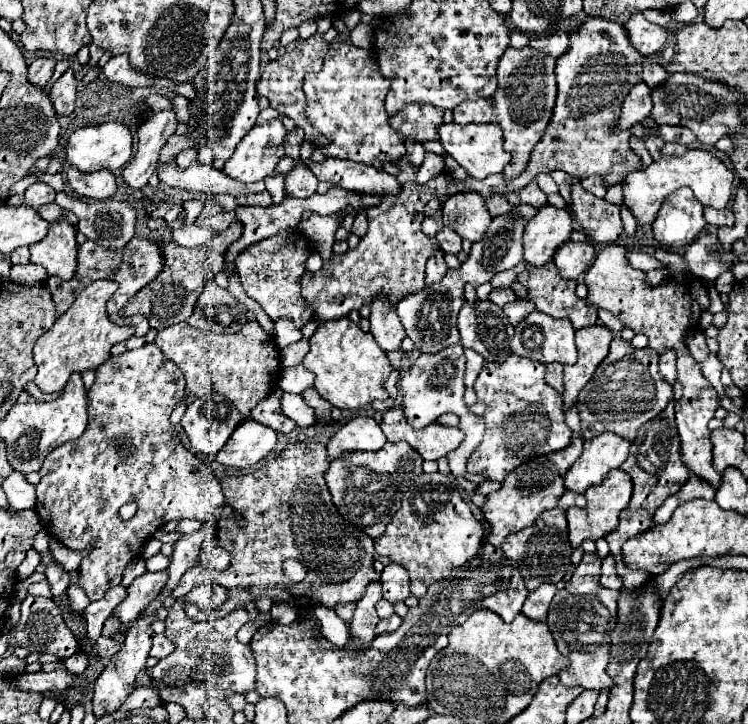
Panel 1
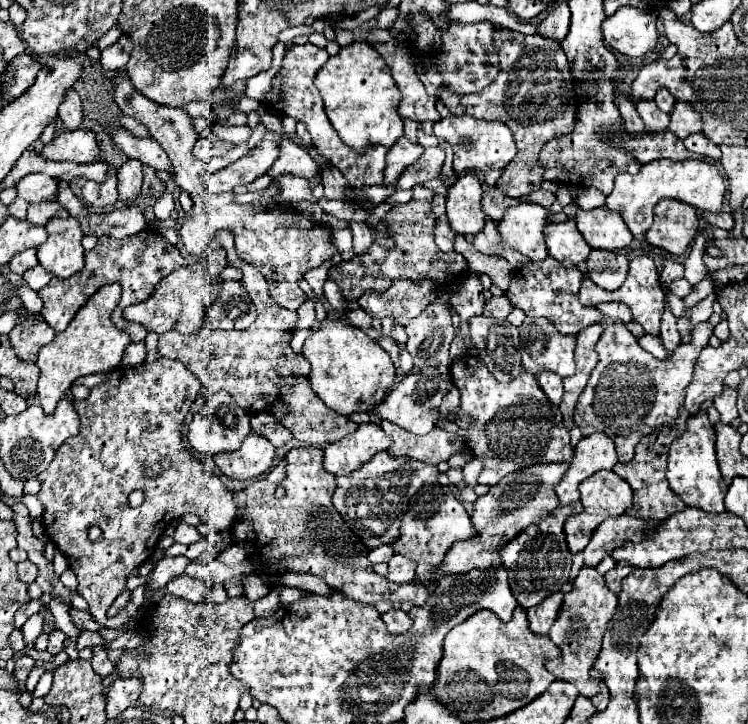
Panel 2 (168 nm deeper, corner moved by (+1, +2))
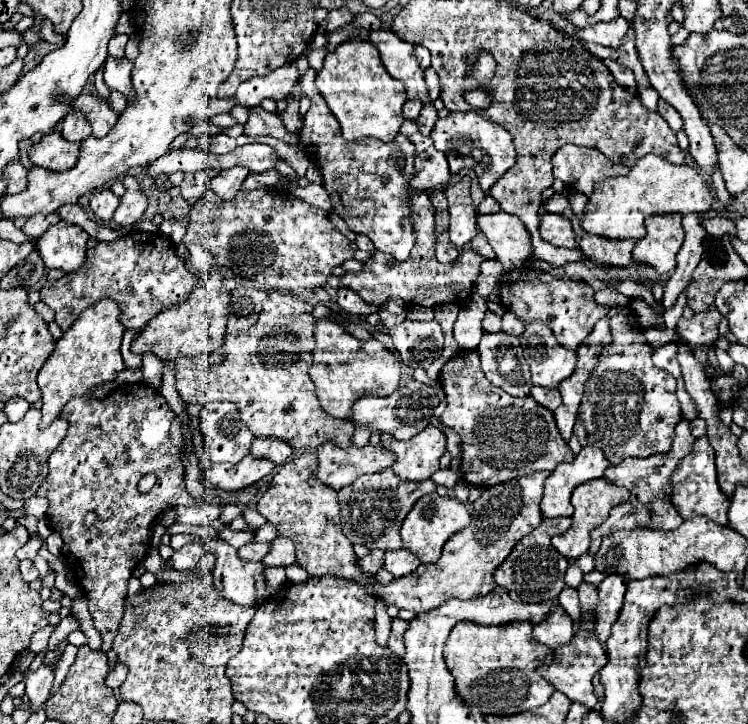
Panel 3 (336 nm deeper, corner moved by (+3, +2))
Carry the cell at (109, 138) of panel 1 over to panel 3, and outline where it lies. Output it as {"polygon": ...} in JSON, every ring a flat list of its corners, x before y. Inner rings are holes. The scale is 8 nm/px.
{"polygon":[[52,132,42,136,38,144,32,144,28,154,34,166,62,172,76,164,78,152,80,152,80,142,70,142,60,132]]}

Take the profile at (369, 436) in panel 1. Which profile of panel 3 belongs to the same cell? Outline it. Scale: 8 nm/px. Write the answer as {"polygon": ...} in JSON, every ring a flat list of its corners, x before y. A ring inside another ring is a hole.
{"polygon":[[326,442,316,452,318,452,316,476,334,490,352,484,362,474,390,468,394,462,392,450,372,444,338,448,334,442]]}

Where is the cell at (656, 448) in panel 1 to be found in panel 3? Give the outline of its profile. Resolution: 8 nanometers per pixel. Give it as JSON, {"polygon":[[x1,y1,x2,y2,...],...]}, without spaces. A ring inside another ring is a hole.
{"polygon":[[680,420,676,424,676,438,672,442,672,448,666,454,652,454,646,460,638,458,626,458,618,466,608,466,604,478,608,478,616,486,624,486,630,490,630,500,622,506,614,508,608,520,602,524,602,536,616,532,616,530,632,530,632,528,676,528,682,522,682,516,674,510,670,502,670,474,672,468,676,468,676,462,692,450,694,436,690,434,688,420]]}

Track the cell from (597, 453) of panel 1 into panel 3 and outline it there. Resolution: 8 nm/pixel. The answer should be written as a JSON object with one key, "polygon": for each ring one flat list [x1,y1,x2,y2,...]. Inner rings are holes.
{"polygon":[[584,446,572,462,562,462,544,482,544,496,540,508,546,518,554,516,572,516,570,494,576,486,602,478,608,468,604,452,596,446]]}

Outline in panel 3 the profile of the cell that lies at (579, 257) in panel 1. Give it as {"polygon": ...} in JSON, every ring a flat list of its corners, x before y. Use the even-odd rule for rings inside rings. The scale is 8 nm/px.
{"polygon":[[544,214,540,220,540,236,542,240,562,246,562,248,576,248,576,234,572,230,570,220,554,216,554,214]]}

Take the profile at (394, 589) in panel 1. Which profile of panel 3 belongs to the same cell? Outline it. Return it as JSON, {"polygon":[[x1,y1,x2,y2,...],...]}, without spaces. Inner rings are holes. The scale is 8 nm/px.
{"polygon":[[394,550,394,552,386,552,386,558,384,558,384,568,394,576,394,578,400,578,400,576,406,576,410,572,414,572,416,568,420,566,420,560,408,552,408,550]]}

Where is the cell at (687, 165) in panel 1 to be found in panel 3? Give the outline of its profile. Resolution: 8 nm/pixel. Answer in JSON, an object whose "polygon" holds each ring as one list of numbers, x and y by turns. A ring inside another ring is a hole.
{"polygon":[[644,156,640,158,628,176,608,178,596,184,594,194,586,206,586,214,580,220,582,230,606,238,644,238,644,218,648,214,706,214,712,208,714,192,702,180,696,168,692,166,676,166,666,162,660,156]]}

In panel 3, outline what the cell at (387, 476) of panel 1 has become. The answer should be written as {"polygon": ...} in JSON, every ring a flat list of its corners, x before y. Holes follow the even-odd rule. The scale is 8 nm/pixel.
{"polygon":[[390,468,380,470,376,474,364,474,360,476,352,486,344,486,338,492,340,500,340,522,342,532,352,544,362,544,366,548,380,548,380,550,400,550,400,526,406,518,408,510,414,506,418,498,424,494,436,492,436,484,428,480,404,480,392,474]]}

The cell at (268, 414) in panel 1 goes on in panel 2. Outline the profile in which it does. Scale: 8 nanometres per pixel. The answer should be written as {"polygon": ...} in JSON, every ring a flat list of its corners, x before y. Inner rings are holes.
{"polygon":[[254,414,250,418,250,426,252,426,252,432,256,432,256,434,264,436,266,440,270,440,274,448,282,448,292,440,292,432,288,428,284,428,270,414]]}

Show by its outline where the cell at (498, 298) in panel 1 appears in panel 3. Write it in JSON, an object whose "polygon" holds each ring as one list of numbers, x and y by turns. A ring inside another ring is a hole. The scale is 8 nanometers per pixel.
{"polygon":[[488,310,486,316,484,316,484,320,482,320,482,328,484,328,486,332,498,332,500,326,502,326,502,318,500,318,498,314,494,314,494,312]]}

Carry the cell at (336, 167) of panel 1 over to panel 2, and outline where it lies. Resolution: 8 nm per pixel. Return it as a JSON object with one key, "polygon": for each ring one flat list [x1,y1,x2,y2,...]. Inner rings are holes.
{"polygon":[[286,138,278,146,280,146,280,154,278,154,278,162,274,162,274,166,270,166,268,170,270,178,278,178,282,174,294,174,312,180,318,174,318,164,304,148,296,146]]}

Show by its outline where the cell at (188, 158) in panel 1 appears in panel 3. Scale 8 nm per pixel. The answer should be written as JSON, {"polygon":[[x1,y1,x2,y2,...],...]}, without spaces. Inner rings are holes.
{"polygon":[[224,132,212,136,212,146,210,146,210,152,212,154,228,154,236,148,236,140]]}

